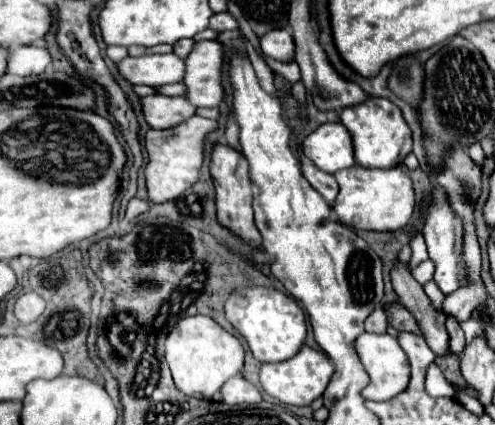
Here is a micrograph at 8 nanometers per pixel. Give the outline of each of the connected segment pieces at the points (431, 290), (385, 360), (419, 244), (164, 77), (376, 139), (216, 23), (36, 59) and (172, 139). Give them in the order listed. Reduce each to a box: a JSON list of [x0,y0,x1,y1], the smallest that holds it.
[[424,280,445,312],[354,333,410,401],[410,233,428,269],[118,55,186,87],[340,97,412,169],[210,11,240,31],[8,45,52,75],[144,115,218,203]]

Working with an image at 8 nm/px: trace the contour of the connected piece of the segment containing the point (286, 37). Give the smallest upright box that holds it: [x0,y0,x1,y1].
[260,29,294,63]

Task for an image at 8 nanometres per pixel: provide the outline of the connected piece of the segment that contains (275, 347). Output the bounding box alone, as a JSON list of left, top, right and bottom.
[226,287,306,363]

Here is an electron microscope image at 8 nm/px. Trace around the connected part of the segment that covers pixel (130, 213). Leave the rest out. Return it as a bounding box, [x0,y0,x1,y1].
[126,197,150,219]

